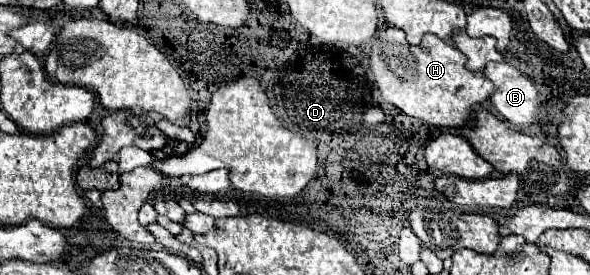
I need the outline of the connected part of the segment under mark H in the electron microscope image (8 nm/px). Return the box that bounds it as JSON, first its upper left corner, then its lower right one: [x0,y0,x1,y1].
[369,27,493,125]

